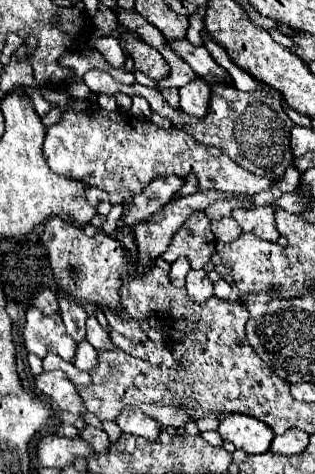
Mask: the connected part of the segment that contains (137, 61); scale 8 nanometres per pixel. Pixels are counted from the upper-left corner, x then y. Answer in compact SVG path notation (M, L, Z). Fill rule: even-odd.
M128 33L122 35L120 45L122 45L124 51L128 51L132 55L136 69L142 71L144 75L148 75L156 81L160 81L162 77L168 75L168 65L164 61L164 57L154 47L132 39L132 35L128 35Z

